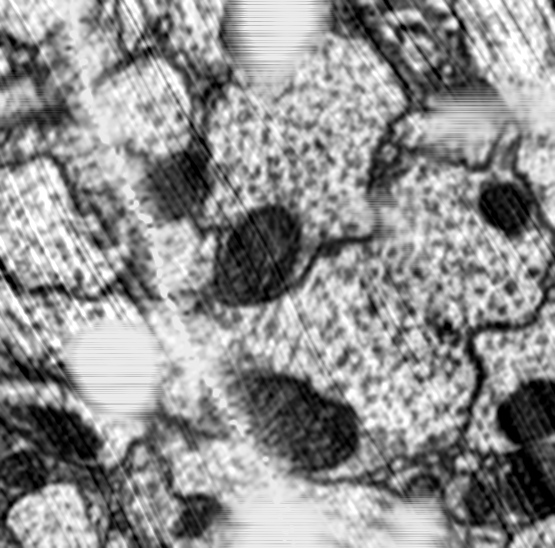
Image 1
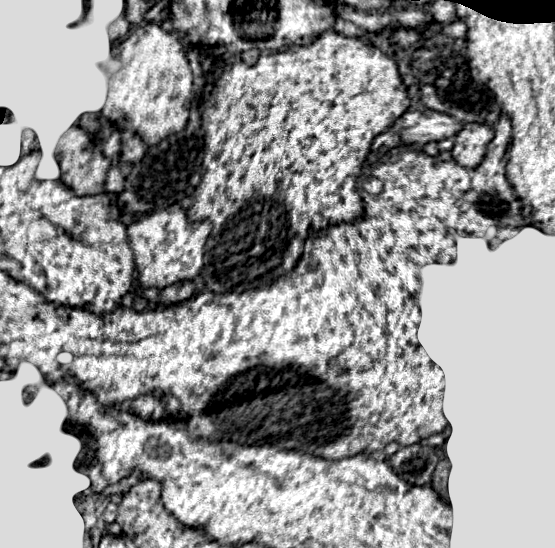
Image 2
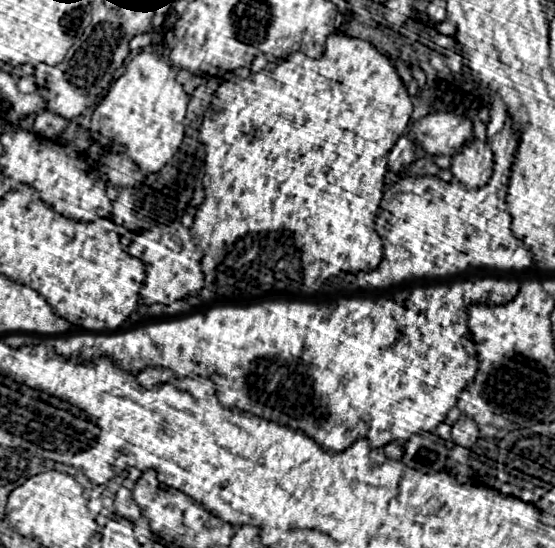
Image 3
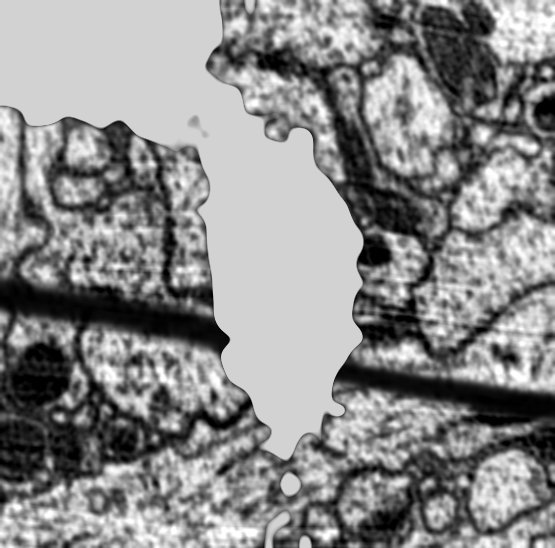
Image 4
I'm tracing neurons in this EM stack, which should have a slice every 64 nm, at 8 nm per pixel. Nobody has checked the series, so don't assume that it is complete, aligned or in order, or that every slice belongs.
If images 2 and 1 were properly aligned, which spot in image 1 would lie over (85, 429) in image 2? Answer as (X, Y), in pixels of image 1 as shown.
(77, 415)

